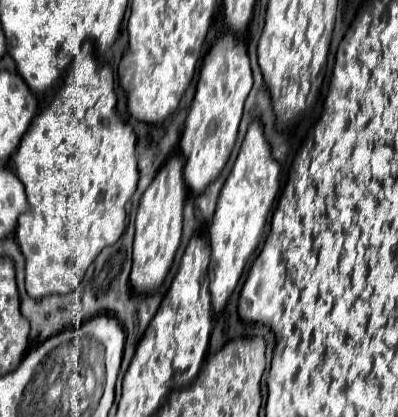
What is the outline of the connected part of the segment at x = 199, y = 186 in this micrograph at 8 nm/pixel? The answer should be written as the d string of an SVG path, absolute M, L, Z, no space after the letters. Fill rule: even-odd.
M226 33L212 45L212 49L204 57L196 95L180 139L180 149L186 159L184 181L194 195L204 193L206 187L222 173L226 161L230 159L238 135L238 125L242 119L244 101L250 89L252 89L252 69L246 45L236 35Z

